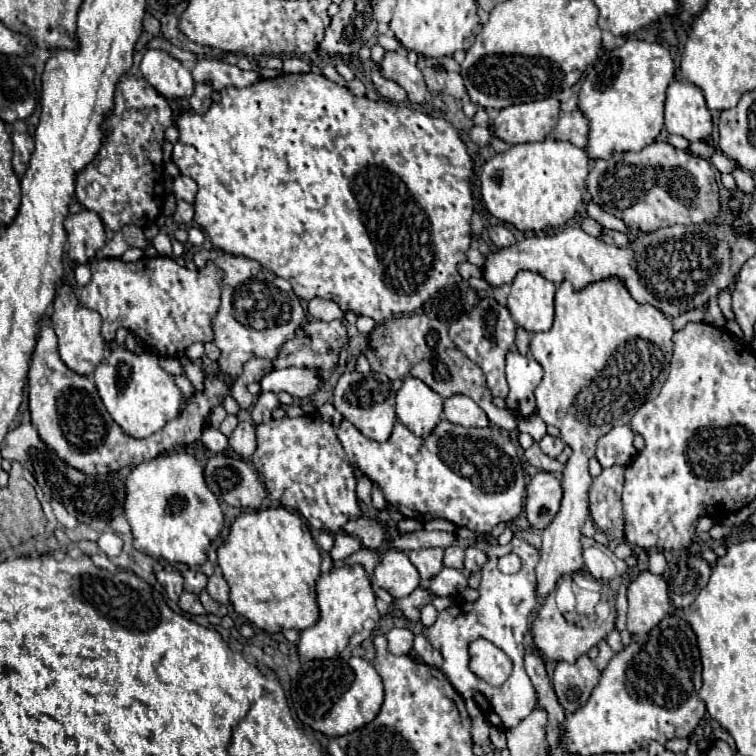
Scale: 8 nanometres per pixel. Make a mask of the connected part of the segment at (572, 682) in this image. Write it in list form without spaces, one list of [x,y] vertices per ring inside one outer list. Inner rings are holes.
[[[582,655],[576,663],[556,663],[552,683],[562,707],[568,713],[574,713],[588,701],[598,679],[600,673],[596,671],[588,655]]]

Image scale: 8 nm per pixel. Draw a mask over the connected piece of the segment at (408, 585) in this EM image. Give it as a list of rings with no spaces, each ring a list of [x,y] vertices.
[[[390,549],[384,553],[380,565],[376,567],[374,581],[394,599],[400,599],[410,595],[420,585],[420,575],[406,553]]]

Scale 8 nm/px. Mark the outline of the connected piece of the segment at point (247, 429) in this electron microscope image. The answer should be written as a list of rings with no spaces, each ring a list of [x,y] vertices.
[[[240,421],[238,427],[228,437],[230,447],[242,455],[244,459],[250,457],[256,451],[256,435],[254,435],[254,423],[252,421]]]

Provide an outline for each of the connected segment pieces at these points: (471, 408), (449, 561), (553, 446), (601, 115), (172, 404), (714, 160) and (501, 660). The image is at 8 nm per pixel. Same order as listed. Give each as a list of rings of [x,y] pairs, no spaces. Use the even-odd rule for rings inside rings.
[[[452,395],[444,399],[444,417],[462,427],[486,427],[486,413],[466,395]]]
[[[450,545],[444,555],[444,565],[464,569],[464,549],[460,545]]]
[[[546,435],[542,441],[540,441],[540,449],[548,455],[548,457],[558,457],[560,453],[562,453],[562,449],[564,449],[564,443],[558,439],[558,437],[550,437],[550,435]]]
[[[630,39],[622,47],[604,53],[582,81],[578,109],[590,121],[586,153],[592,161],[610,159],[622,151],[642,151],[654,143],[664,127],[666,87],[674,77],[674,63],[666,47]]]
[[[124,347],[114,349],[108,359],[96,367],[94,383],[110,417],[134,439],[150,437],[180,413],[182,393],[152,353],[136,355]]]
[[[716,150],[712,157],[710,157],[710,162],[718,169],[721,173],[731,173],[734,164],[728,157],[722,153],[720,150]]]
[[[482,637],[474,639],[468,651],[470,651],[470,671],[482,681],[488,681],[490,685],[502,685],[510,677],[512,671],[510,657],[488,639]]]

